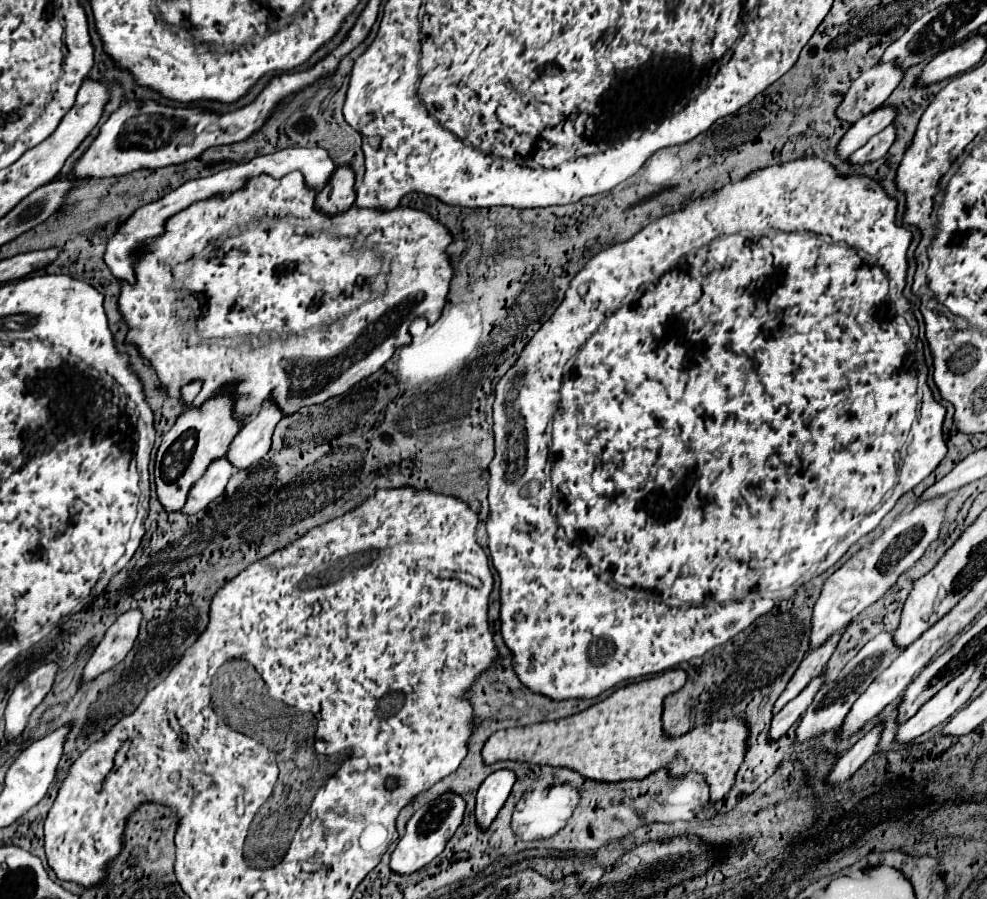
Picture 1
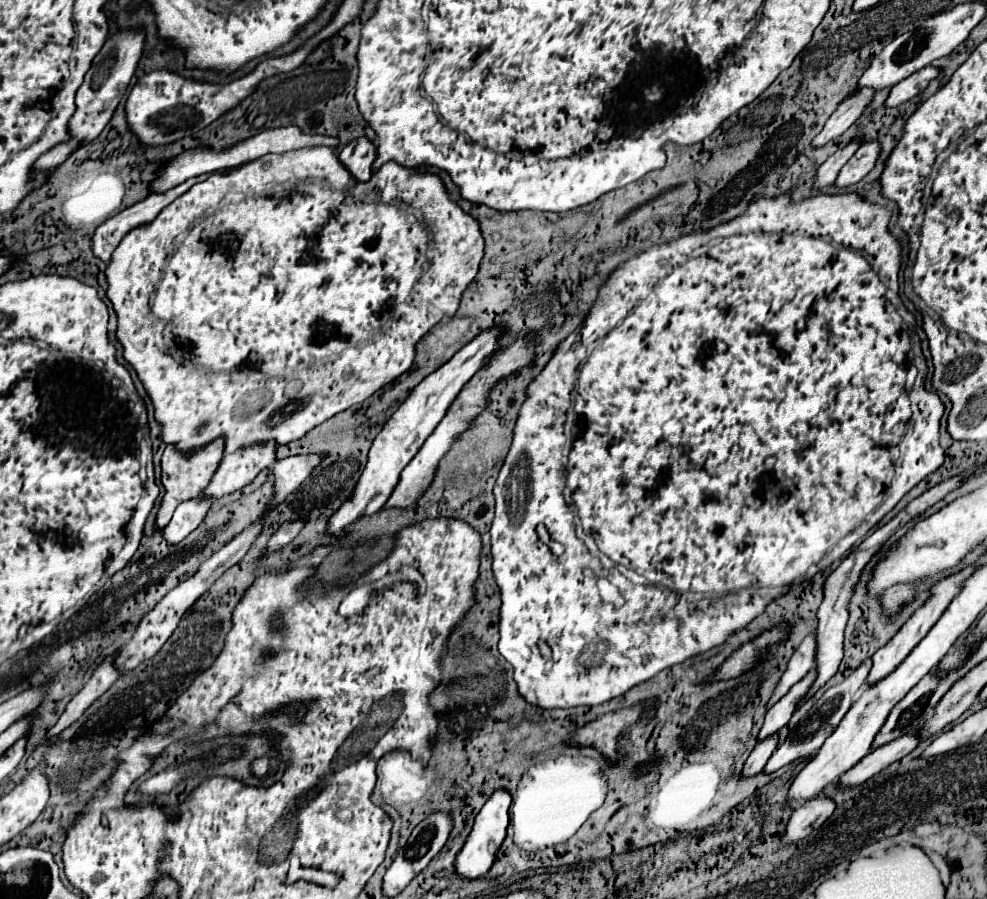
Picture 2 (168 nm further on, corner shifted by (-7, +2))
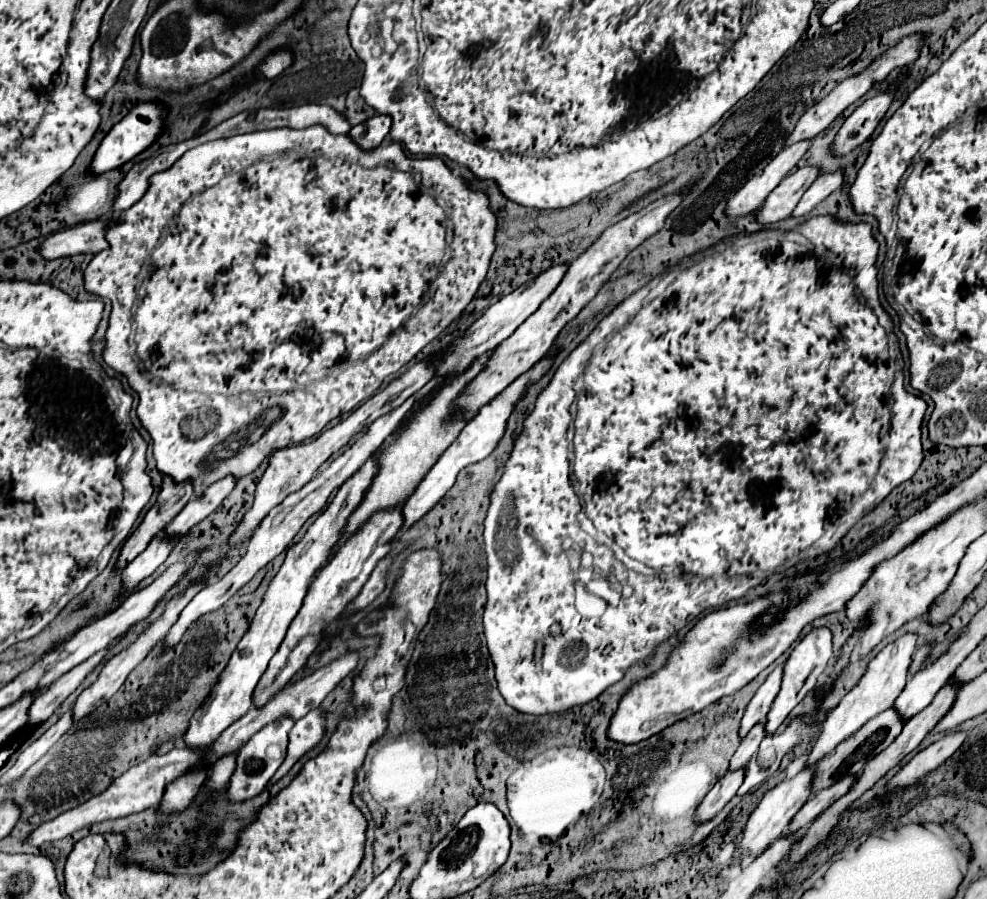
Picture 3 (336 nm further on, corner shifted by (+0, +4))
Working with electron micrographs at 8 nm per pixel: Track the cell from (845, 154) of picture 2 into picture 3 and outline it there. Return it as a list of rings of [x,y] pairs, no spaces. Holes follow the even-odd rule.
[[[799,167],[795,173],[787,175],[767,197],[759,211],[761,223],[777,223],[781,219],[787,219],[793,209],[797,207],[803,193],[809,189],[809,185],[819,177],[819,167]]]

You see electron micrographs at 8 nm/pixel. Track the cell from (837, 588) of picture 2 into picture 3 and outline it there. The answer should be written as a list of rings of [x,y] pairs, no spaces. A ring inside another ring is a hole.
[[[817,627],[811,629],[811,633],[807,633],[797,647],[793,649],[791,657],[787,659],[785,671],[783,671],[783,683],[781,683],[781,691],[767,715],[767,735],[775,733],[775,729],[785,721],[785,717],[791,713],[791,709],[809,693],[815,689],[815,685],[819,683],[819,677],[827,671],[829,661],[833,659],[833,633],[827,627]]]

